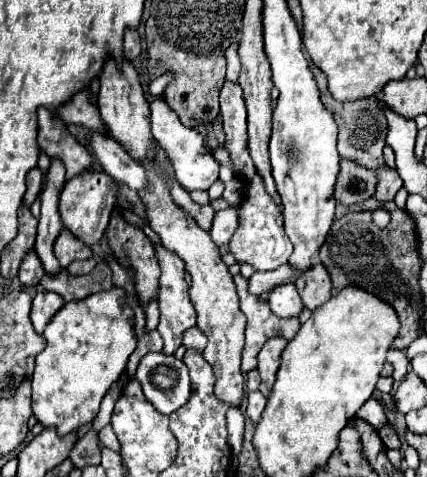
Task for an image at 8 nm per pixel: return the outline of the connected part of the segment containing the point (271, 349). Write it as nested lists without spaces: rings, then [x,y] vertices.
[[[274,337],[258,353],[258,371],[260,371],[260,377],[262,377],[260,393],[264,397],[270,397],[270,393],[272,393],[272,385],[276,381],[276,369],[280,367],[280,355],[282,355],[286,343],[288,341],[282,339],[282,337]]]

